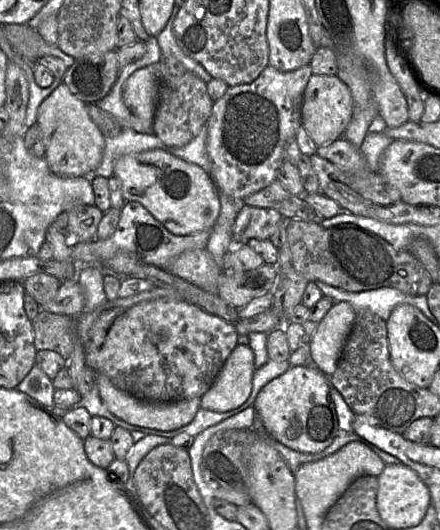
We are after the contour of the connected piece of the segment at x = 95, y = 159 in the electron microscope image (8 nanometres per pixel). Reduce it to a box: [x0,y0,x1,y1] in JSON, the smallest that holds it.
[36,81,105,177]

